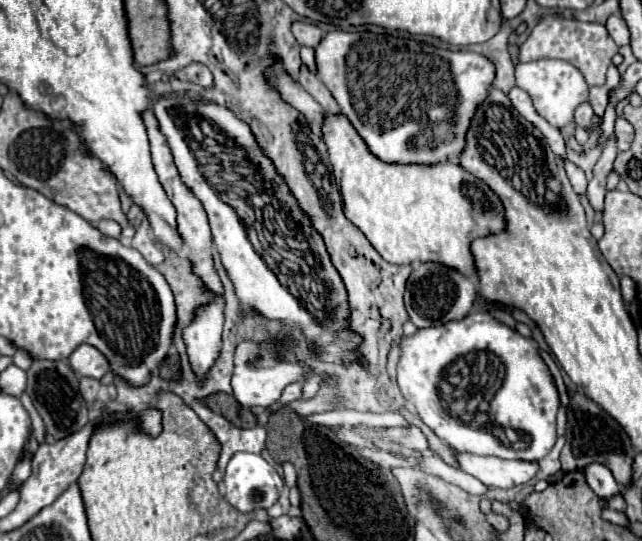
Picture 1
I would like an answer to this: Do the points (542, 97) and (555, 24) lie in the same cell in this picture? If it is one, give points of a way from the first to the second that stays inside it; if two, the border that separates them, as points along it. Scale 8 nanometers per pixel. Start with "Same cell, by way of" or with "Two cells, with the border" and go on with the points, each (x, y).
Two cells, with the border (520, 61), (537, 59), (565, 60), (567, 63), (574, 65), (583, 74), (589, 87)

